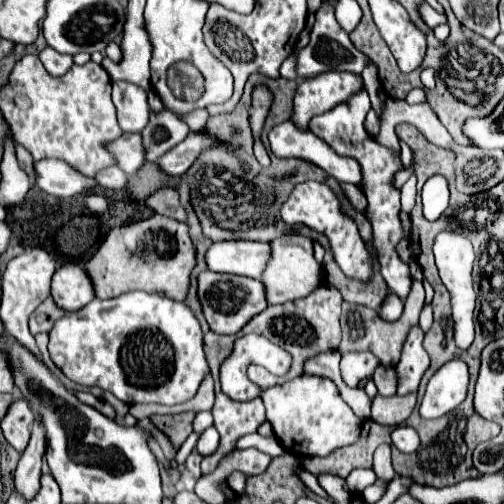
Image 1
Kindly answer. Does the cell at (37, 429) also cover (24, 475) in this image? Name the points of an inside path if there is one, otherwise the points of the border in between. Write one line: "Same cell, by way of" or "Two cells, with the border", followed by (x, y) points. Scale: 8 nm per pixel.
Same cell, by way of (28, 452)

